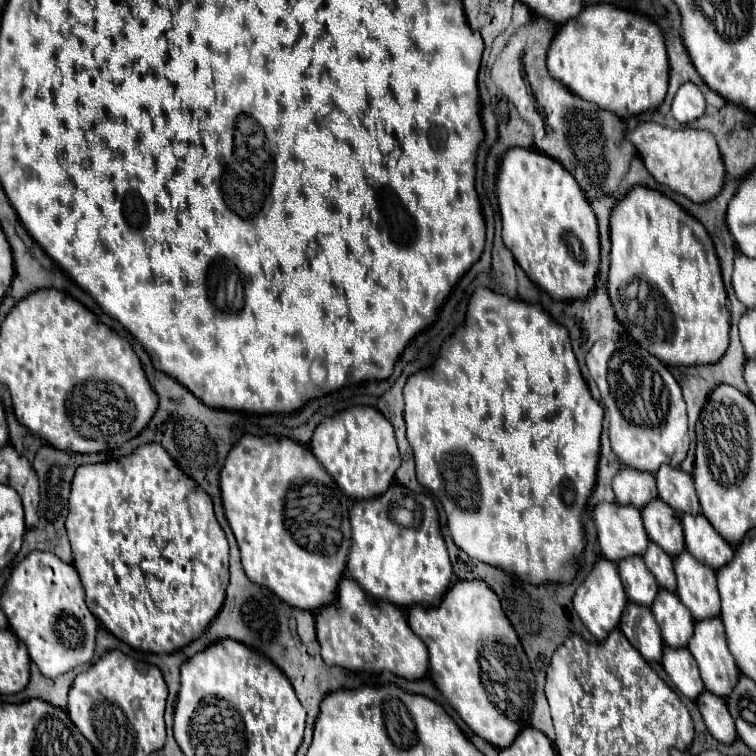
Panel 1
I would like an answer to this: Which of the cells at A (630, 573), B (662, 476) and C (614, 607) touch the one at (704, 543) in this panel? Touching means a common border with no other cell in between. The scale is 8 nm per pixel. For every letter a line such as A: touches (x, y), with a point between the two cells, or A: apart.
A: apart
B: touches (690, 513)
C: apart

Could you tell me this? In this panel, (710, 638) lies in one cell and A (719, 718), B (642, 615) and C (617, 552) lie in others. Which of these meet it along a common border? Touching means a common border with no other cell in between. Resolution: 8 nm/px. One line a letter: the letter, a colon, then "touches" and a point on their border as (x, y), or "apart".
A: touches (714, 693)
B: apart
C: apart

